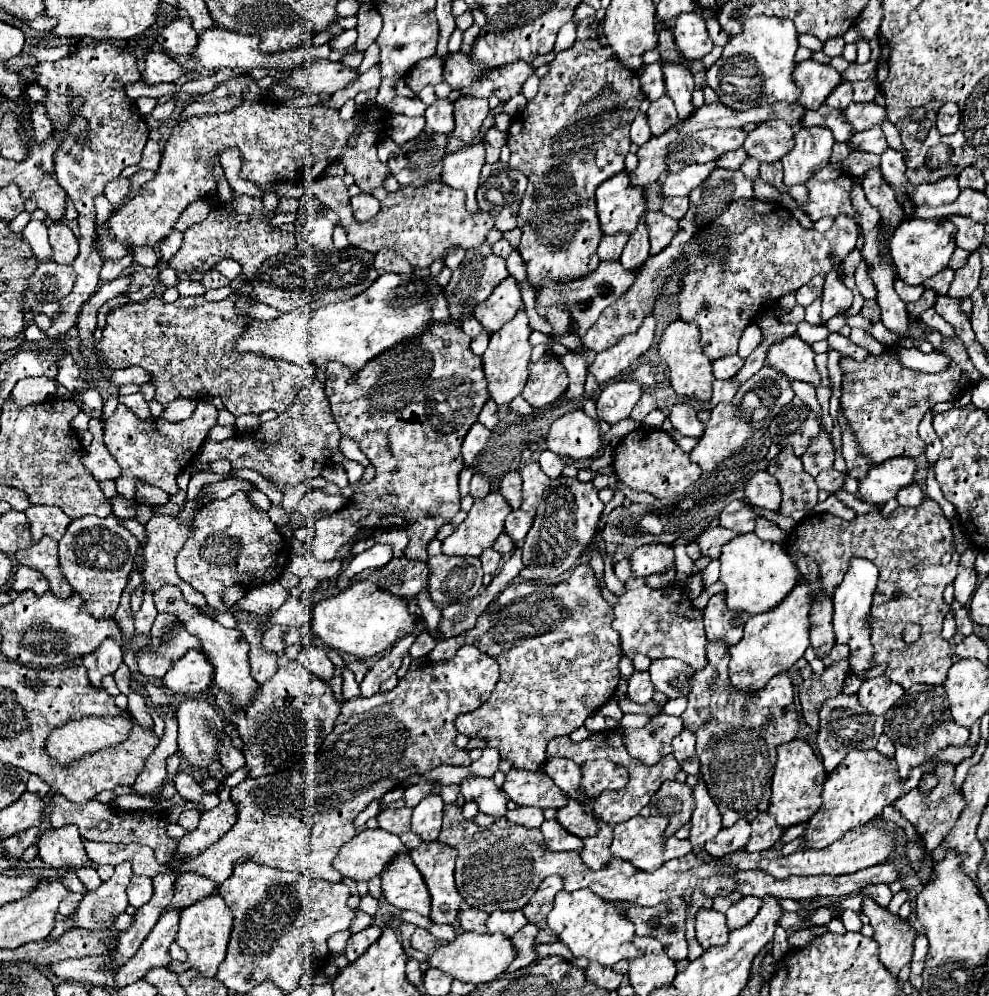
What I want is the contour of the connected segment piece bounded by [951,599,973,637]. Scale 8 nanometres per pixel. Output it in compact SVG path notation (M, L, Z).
M955 599L955 601L951 603L951 611L953 611L955 621L957 621L957 631L963 633L965 637L971 635L971 633L973 633L973 621L971 621L971 617L969 617L969 613L967 613L967 607L961 605L961 603Z

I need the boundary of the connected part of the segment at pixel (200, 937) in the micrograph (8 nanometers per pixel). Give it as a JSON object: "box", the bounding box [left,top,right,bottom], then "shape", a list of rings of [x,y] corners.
{"box":[177,893,233,977],"shape":[[[213,893],[205,897],[203,901],[197,901],[195,905],[181,911],[179,921],[179,933],[177,933],[177,945],[187,951],[187,961],[191,967],[195,967],[205,977],[215,977],[221,961],[225,959],[227,943],[231,937],[233,927],[233,913],[225,905],[219,893]]]}

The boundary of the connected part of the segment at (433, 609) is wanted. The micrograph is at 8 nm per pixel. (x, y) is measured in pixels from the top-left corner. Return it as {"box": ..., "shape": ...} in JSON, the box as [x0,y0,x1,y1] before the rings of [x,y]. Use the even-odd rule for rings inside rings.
{"box":[415,589,441,635],"shape":[[[423,589],[415,599],[417,599],[417,605],[419,605],[419,609],[421,609],[421,615],[423,615],[425,623],[427,623],[429,633],[431,633],[431,635],[439,635],[439,633],[437,633],[437,625],[439,625],[439,619],[441,619],[441,611],[439,611],[439,607],[429,599],[429,589]]]}

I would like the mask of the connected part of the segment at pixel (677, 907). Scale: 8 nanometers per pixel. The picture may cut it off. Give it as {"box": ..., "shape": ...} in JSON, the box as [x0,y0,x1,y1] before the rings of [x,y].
{"box":[621,899,687,959],"shape":[[[669,899],[655,907],[641,907],[635,903],[621,903],[625,915],[635,923],[635,935],[655,937],[665,945],[665,953],[675,959],[687,959],[685,941],[685,911],[683,899]]]}

